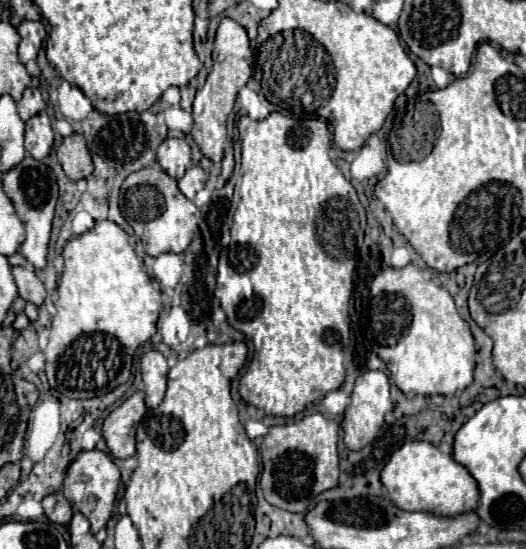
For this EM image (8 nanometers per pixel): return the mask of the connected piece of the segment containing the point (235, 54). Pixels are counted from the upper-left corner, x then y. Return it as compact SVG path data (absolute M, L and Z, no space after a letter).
M223 19L217 27L215 35L215 47L213 47L213 67L207 75L207 81L201 91L197 91L193 101L193 129L191 135L195 143L199 145L201 153L209 157L211 161L221 161L223 147L226 146L227 115L233 111L235 97L239 89L249 81L251 77L251 63L253 63L253 51L249 45L249 37L245 29L235 23L233 19Z

